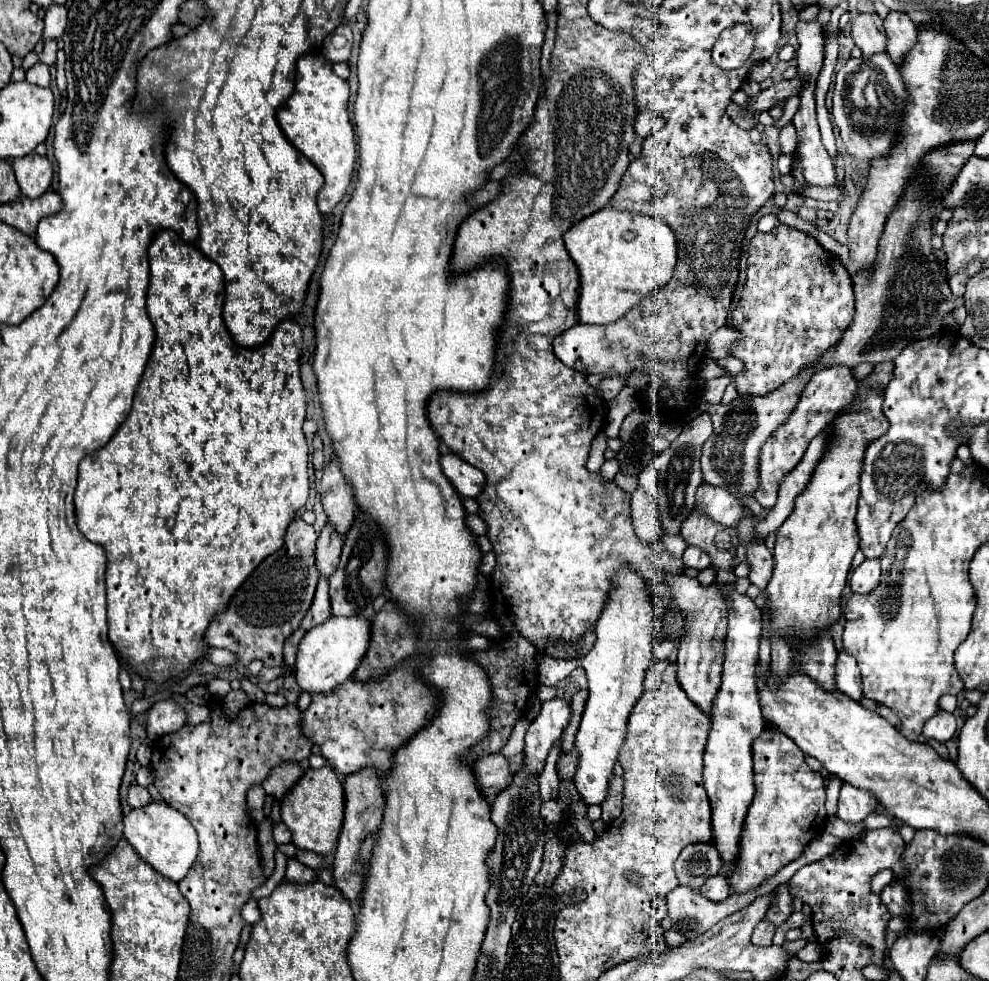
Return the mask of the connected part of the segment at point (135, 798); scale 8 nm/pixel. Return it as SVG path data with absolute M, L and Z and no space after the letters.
M132 784L128 790L128 802L132 808L138 808L138 806L146 806L148 802L152 802L152 798L150 798L150 792L146 788L142 788L142 786L134 788L134 784Z

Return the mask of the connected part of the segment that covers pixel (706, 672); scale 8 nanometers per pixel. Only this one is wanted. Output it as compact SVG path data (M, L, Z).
M666 576L670 590L674 592L674 604L686 608L688 636L678 648L678 684L686 696L710 718L714 696L722 684L722 662L724 662L724 638L728 626L728 602L722 586L714 580L710 586L702 586L698 578Z

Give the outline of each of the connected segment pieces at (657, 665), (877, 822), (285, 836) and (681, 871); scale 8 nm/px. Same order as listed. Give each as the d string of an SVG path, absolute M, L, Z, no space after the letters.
M662 660L651 664L648 670L646 670L643 682L644 690L654 690L654 688L660 684L660 680L662 680L662 672L666 670L668 664L671 664L668 660Z
M872 814L872 816L866 818L866 828L868 828L868 830L872 830L872 828L884 828L884 826L888 826L888 828L896 828L897 830L896 823L890 816L888 816L888 814L882 814L882 816Z
M278 822L276 826L274 826L274 830L272 830L272 836L274 836L274 840L278 842L278 844L286 844L286 842L290 842L292 840L292 834L290 834L290 830L282 824L282 822Z
M690 844L676 860L676 876L682 886L700 890L702 884L720 872L722 860L712 844Z

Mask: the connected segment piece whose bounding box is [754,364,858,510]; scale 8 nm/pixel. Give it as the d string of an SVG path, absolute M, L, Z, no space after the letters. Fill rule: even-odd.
M834 364L830 368L822 368L812 376L812 380L806 384L806 390L800 396L796 410L774 432L774 436L770 436L766 440L766 444L760 450L760 456L758 456L760 482L758 482L758 488L754 492L754 498L758 500L758 504L762 508L770 510L774 506L778 486L780 486L782 478L786 476L786 472L790 472L790 468L794 468L794 464L798 464L798 460L804 456L810 440L834 420L834 414L840 412L840 408L846 406L850 400L856 398L856 388L858 388L858 382L852 378L850 368L844 364Z

